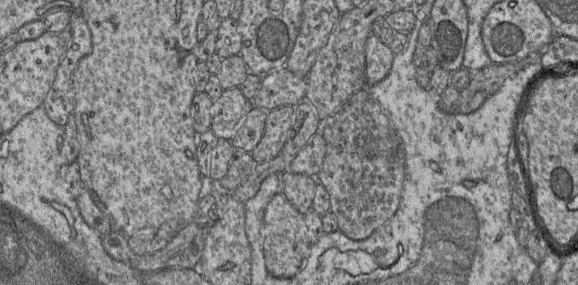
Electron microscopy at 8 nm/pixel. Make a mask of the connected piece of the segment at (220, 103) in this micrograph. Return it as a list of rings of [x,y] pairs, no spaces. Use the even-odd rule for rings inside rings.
[[[239,87],[223,90],[213,101],[210,130],[218,139],[233,138],[247,116],[250,102]]]

